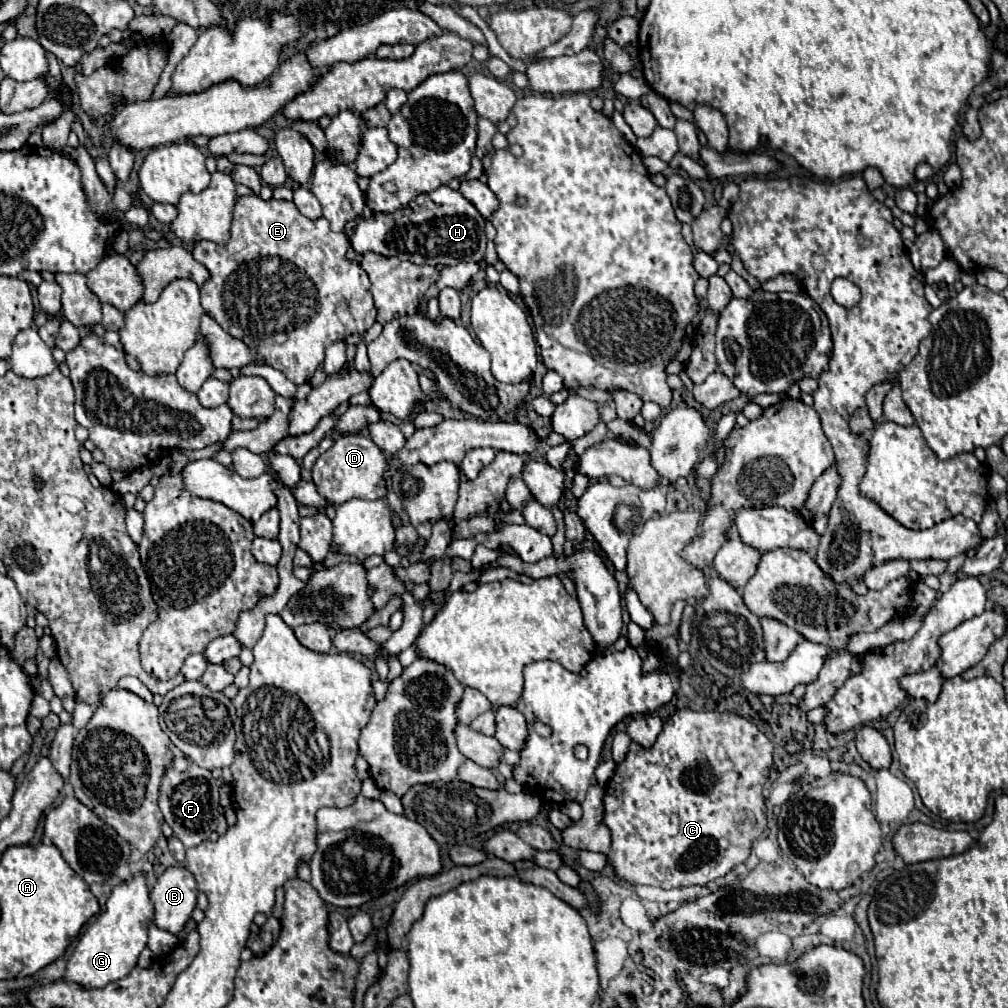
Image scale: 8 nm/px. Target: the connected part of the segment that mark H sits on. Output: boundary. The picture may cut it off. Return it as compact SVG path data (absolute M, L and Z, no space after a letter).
M448 185L436 191L418 195L416 201L394 213L374 213L368 221L358 221L356 233L350 239L356 253L376 251L398 259L408 259L416 265L458 265L462 261L482 261L486 251L486 219Z

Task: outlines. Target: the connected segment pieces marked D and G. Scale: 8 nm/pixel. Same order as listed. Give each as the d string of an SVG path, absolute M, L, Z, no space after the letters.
M344 433L336 437L334 445L318 457L312 467L312 481L318 485L318 491L332 499L336 505L346 503L348 499L378 499L386 495L386 483L382 481L382 471L386 467L386 455L380 451L368 437L362 433Z
M140 873L116 885L106 901L106 911L100 913L80 937L70 961L66 979L82 987L106 987L112 981L126 977L136 965L142 949L148 943L148 925L154 921L154 907L150 901L148 875Z

